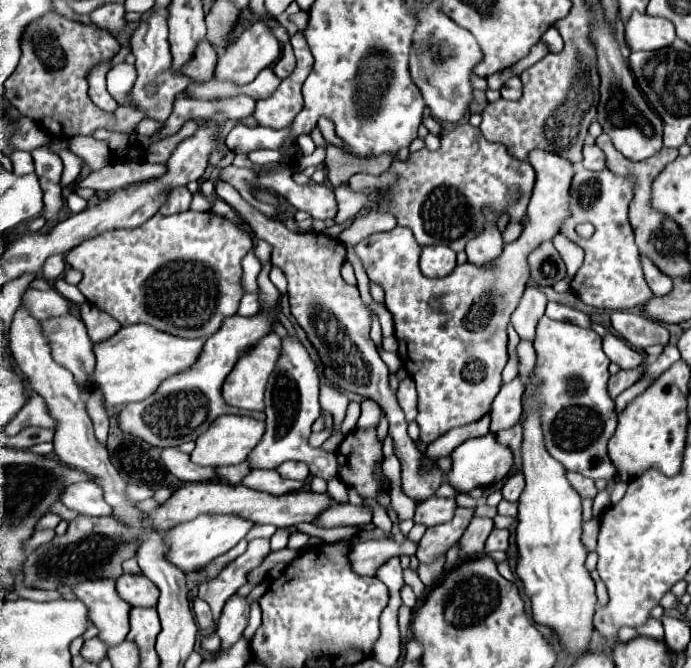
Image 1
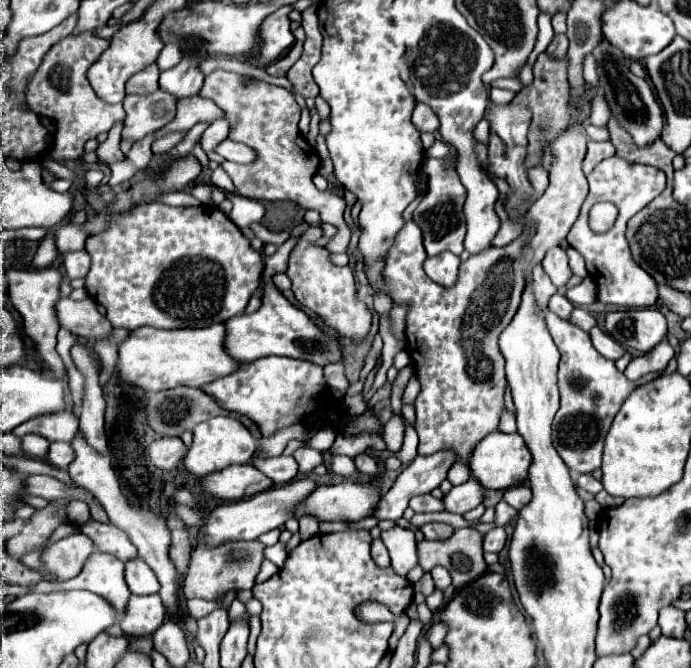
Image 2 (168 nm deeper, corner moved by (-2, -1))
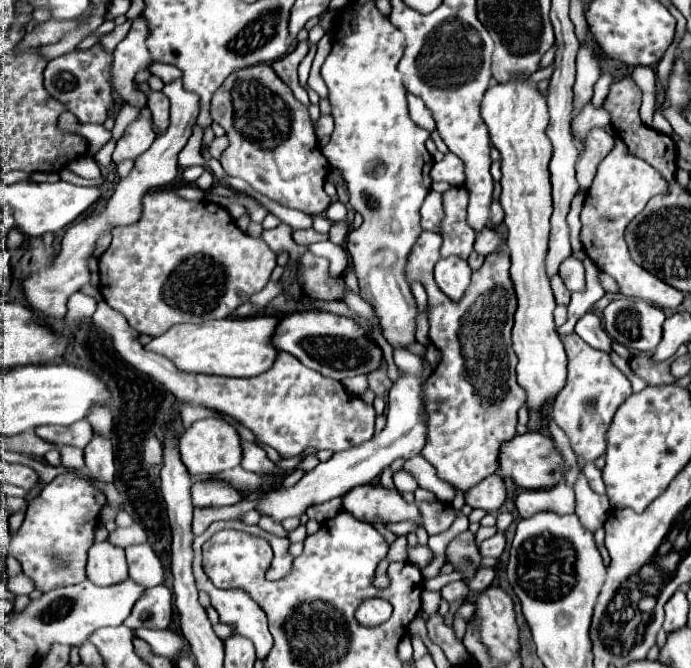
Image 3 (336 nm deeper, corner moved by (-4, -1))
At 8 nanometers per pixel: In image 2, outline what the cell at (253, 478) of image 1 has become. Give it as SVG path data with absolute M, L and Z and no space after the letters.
M232 465L226 471L210 473L202 479L206 495L222 501L238 501L274 487L274 481L250 465Z

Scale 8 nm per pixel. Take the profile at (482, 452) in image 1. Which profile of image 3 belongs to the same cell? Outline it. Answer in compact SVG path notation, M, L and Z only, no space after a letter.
M526 433L526 435L516 435L512 443L506 443L500 451L500 475L502 477L512 477L518 487L524 489L548 489L558 485L560 479L564 479L568 471L568 465L564 463L556 443L552 437L544 433Z

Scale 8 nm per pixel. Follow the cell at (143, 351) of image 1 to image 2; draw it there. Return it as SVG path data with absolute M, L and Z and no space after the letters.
M224 323L204 329L154 329L138 327L118 347L116 373L120 383L142 387L144 391L164 391L178 385L202 387L218 377L236 371L240 363L224 353Z

